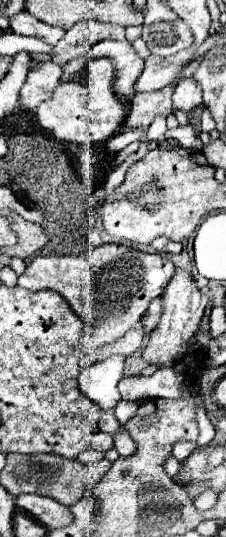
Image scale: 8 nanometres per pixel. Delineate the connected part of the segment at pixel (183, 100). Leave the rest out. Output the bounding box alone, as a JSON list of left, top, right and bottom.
[172,78,202,112]

